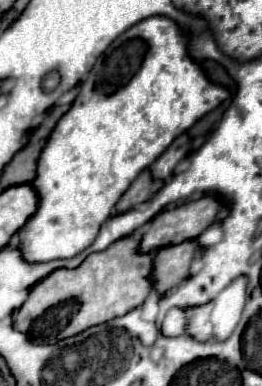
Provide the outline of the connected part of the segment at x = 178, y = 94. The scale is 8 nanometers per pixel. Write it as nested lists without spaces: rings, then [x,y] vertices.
[[[148,17],[130,27],[122,37],[98,57],[80,95],[74,99],[66,115],[56,123],[42,155],[38,159],[38,175],[32,181],[40,205],[28,219],[20,249],[28,261],[52,261],[74,257],[84,251],[98,235],[102,223],[112,215],[116,201],[130,183],[150,167],[168,145],[188,131],[198,119],[216,109],[228,97],[228,89],[212,83],[198,61],[188,55],[186,37],[170,17]]]

